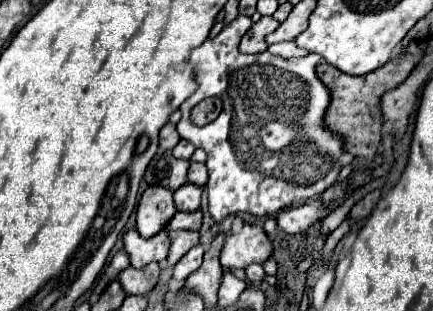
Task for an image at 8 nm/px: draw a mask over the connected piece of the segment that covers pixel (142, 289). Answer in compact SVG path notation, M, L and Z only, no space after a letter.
M134 267L124 269L118 275L118 281L122 283L128 295L146 295L158 285L158 277L150 275L148 269L134 269Z

